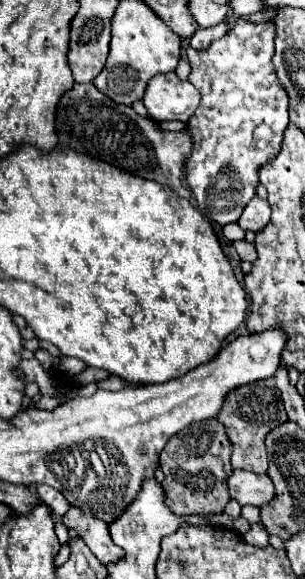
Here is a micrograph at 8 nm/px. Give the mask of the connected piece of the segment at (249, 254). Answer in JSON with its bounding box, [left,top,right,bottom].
[232,241,256,263]

